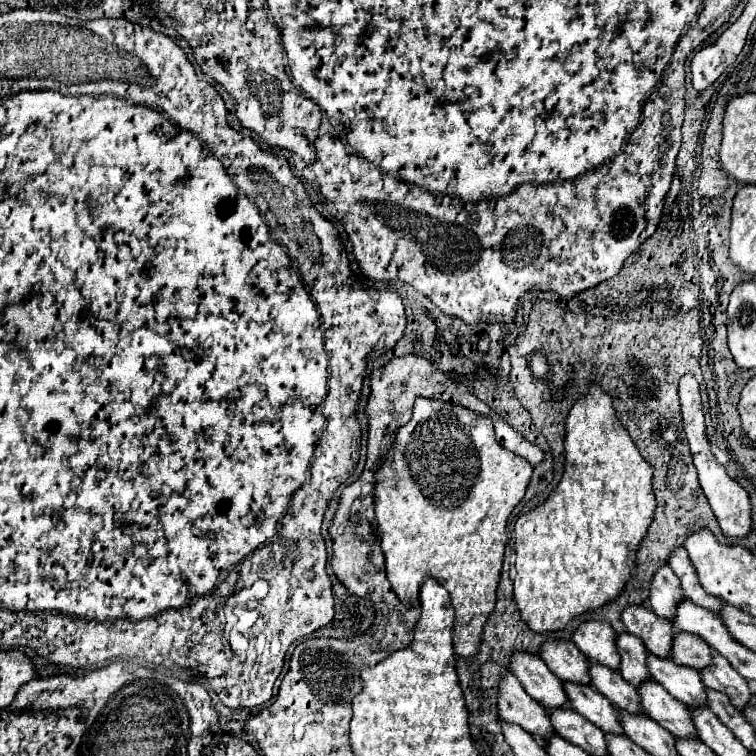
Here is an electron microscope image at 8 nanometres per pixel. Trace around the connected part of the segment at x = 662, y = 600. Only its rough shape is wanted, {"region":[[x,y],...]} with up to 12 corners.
{"region":[[661,565],[649,587],[651,609],[669,619],[685,599],[679,579]]}

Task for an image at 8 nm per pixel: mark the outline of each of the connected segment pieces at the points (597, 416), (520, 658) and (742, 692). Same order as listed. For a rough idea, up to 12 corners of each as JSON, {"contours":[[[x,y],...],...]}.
{"contours":[[[597,383],[561,481],[515,521],[533,631],[615,599],[655,511],[653,467]],[[513,651],[509,669],[535,701],[565,705],[561,679],[537,655]],[[717,655],[703,667],[705,687],[725,693],[737,709],[749,703],[747,681]]]}

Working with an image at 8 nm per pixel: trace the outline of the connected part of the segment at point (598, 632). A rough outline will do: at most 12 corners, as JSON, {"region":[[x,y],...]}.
{"region":[[583,621],[571,641],[591,661],[619,667],[615,631]]}

